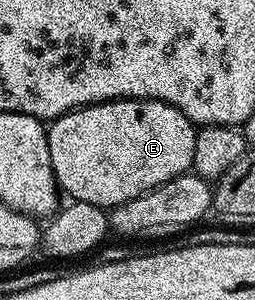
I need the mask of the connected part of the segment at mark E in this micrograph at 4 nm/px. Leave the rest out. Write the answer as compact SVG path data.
M118 98L115 102L83 106L54 119L47 126L49 160L53 160L55 181L66 197L68 194L68 199L114 208L188 173L192 169L196 133L195 123L190 122L185 112L181 112L173 104L148 98Z

